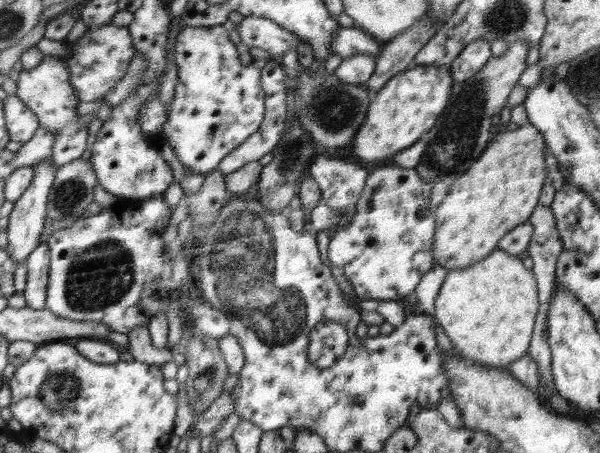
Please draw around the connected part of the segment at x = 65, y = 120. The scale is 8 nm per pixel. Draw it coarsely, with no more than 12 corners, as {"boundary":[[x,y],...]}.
{"boundary":[[46,55],[18,95],[58,137],[59,166],[83,159],[89,128],[71,65]]}

